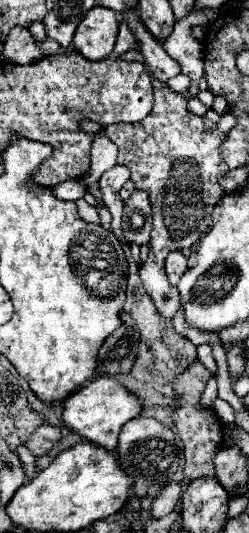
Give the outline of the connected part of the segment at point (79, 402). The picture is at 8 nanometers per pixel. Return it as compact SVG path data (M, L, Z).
M101 375L65 399L63 421L65 421L67 429L81 435L83 439L87 439L95 445L101 445L105 449L117 449L117 437L119 437L121 427L129 419L137 417L141 413L141 409L143 409L143 399L139 399L133 391L123 387L113 377Z

